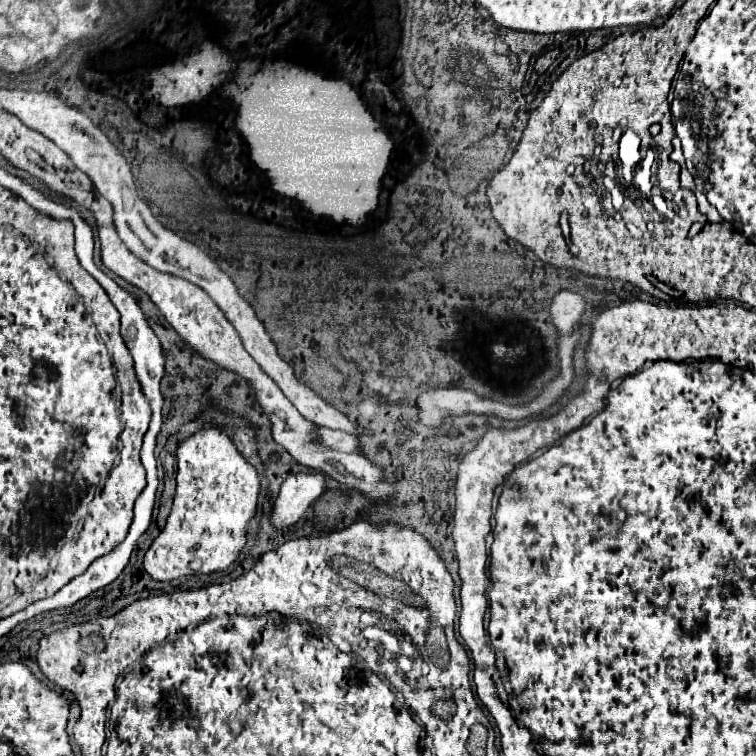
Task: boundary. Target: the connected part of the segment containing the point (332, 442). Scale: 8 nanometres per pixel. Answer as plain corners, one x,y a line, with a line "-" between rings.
318,428
318,436
320,442
328,448
340,450
340,452
360,452
358,450
358,438
346,432
336,432
330,428

